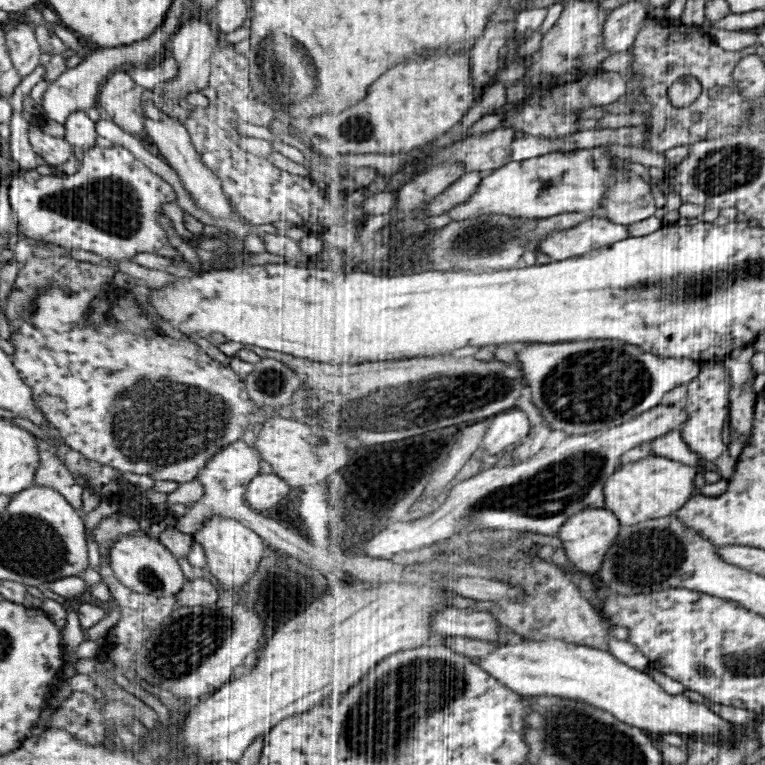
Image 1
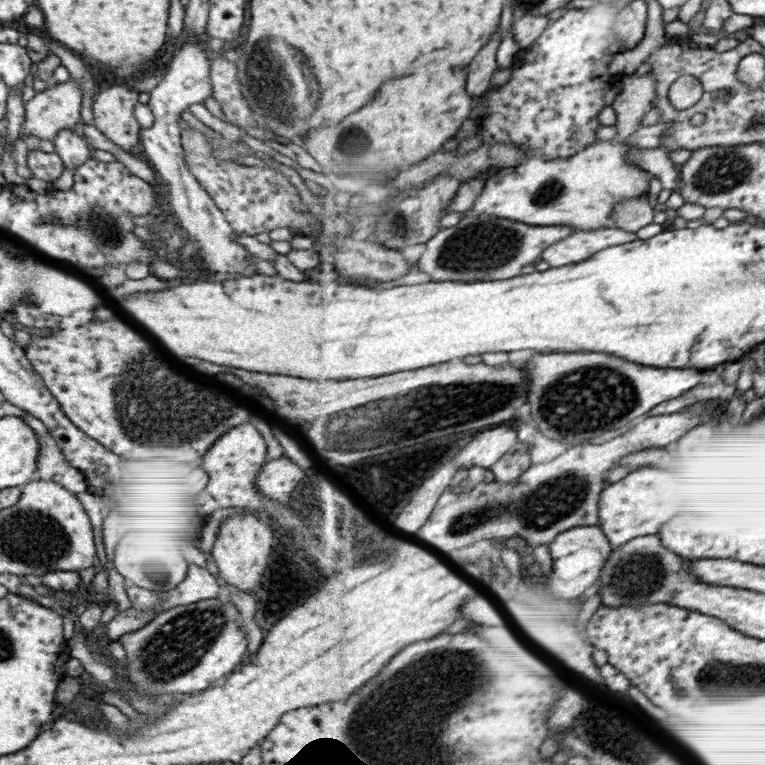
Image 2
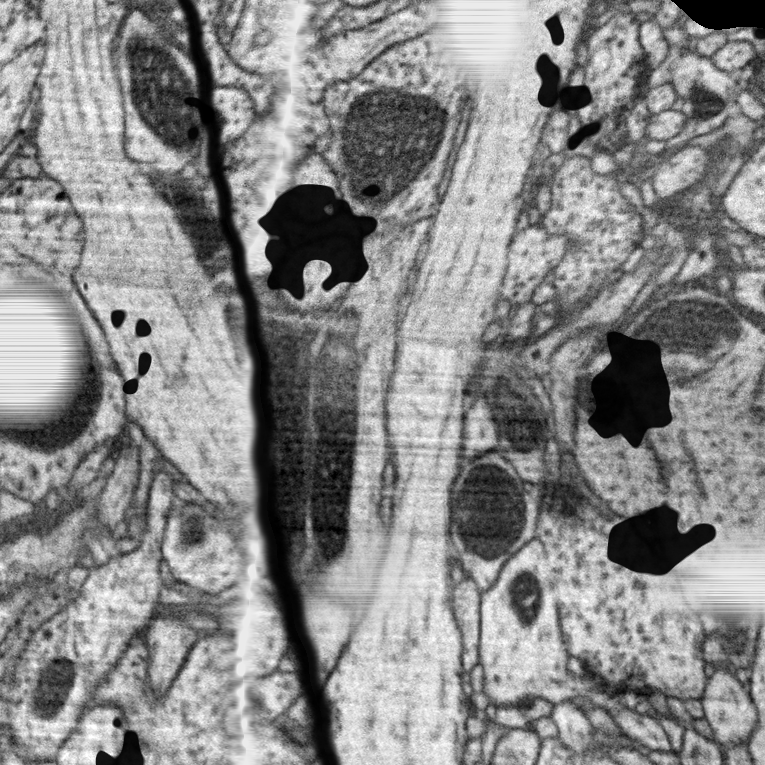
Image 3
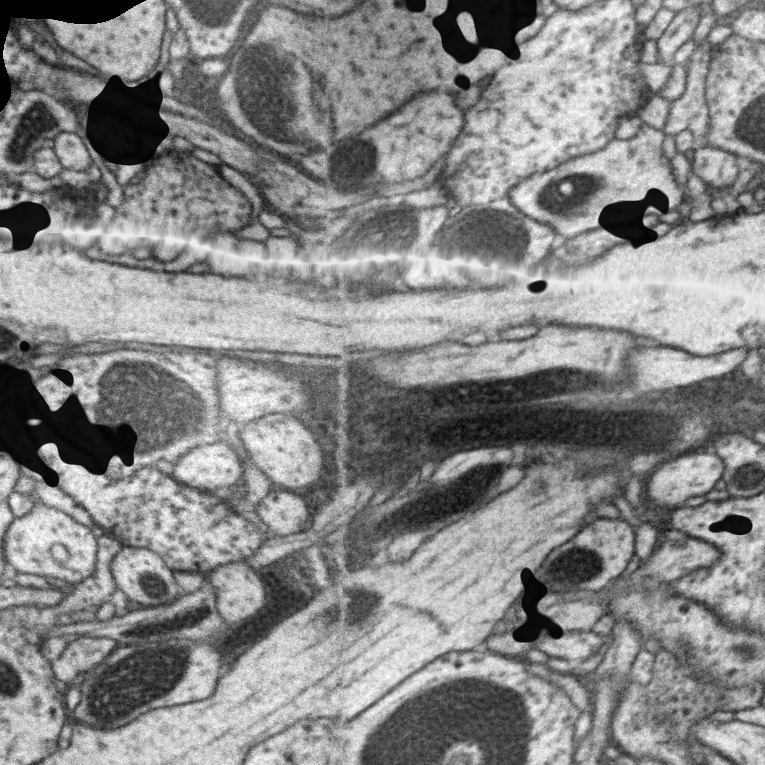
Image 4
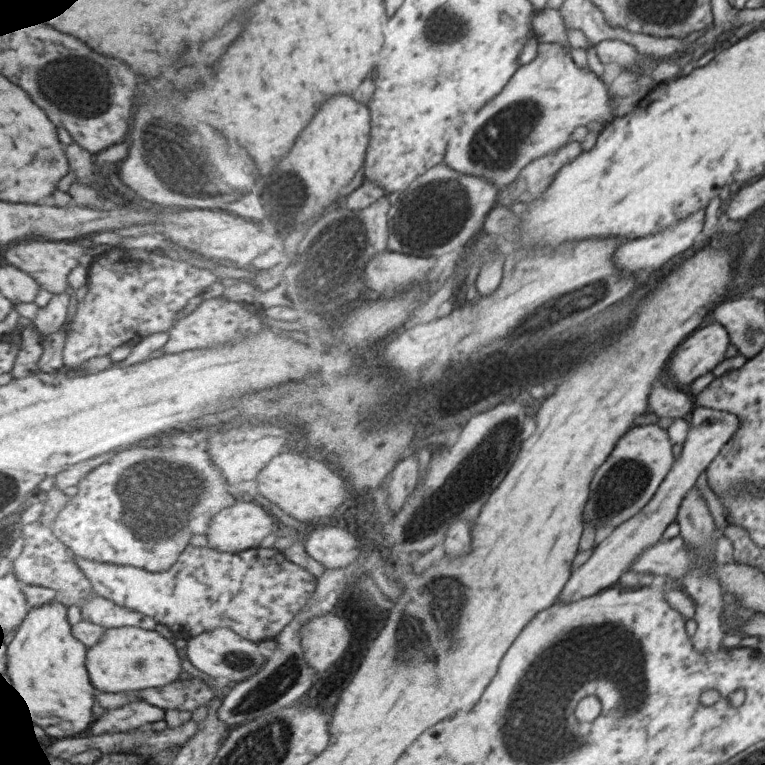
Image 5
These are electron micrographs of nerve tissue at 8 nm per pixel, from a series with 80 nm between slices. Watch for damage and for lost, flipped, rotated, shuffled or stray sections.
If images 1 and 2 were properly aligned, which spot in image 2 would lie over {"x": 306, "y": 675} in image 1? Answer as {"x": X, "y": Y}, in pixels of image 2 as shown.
{"x": 313, "y": 666}

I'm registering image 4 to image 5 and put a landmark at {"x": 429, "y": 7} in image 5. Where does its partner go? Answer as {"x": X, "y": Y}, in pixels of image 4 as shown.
{"x": 559, "y": 51}

